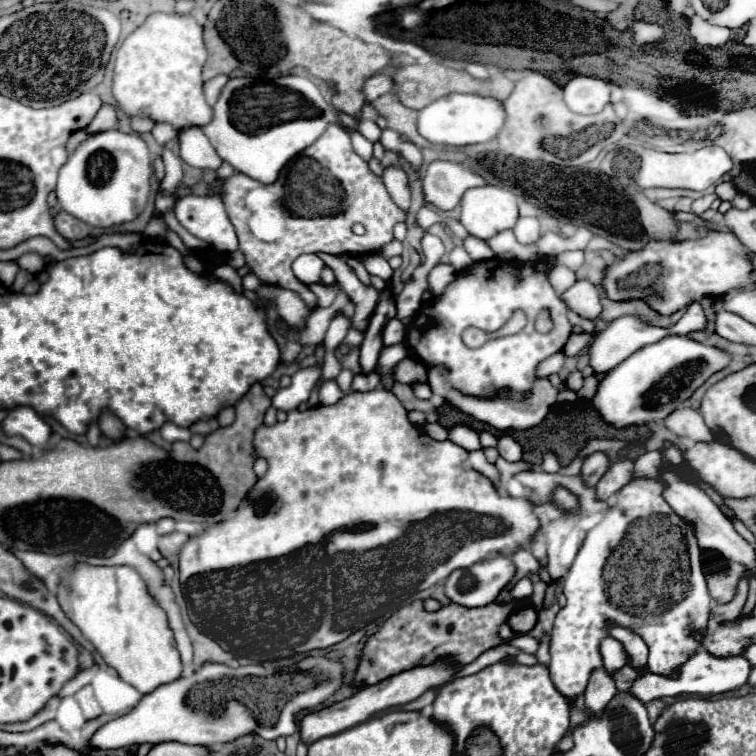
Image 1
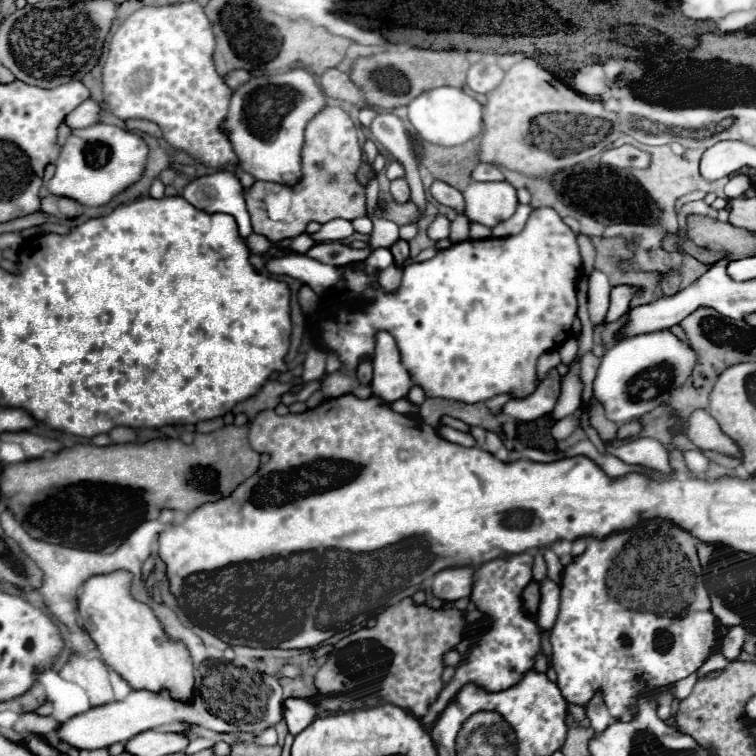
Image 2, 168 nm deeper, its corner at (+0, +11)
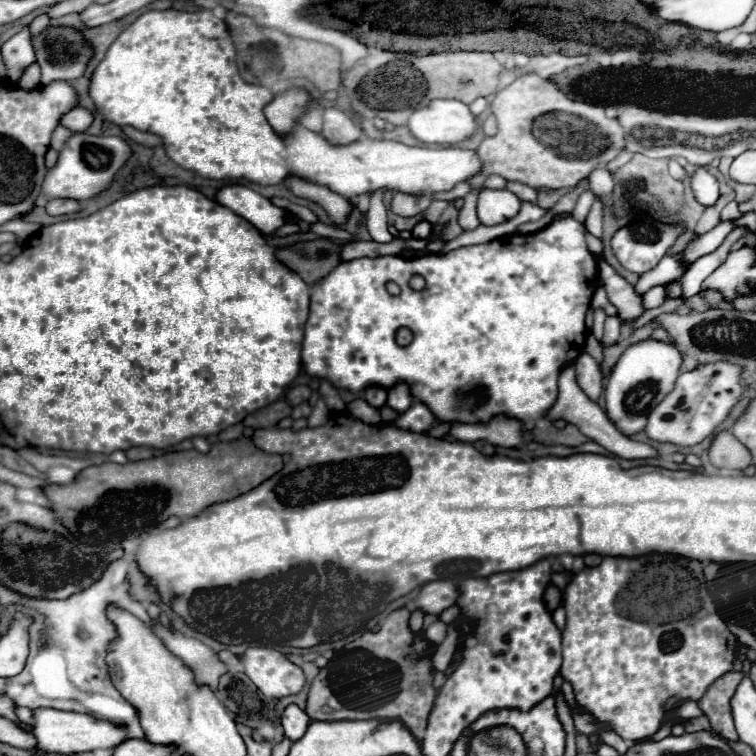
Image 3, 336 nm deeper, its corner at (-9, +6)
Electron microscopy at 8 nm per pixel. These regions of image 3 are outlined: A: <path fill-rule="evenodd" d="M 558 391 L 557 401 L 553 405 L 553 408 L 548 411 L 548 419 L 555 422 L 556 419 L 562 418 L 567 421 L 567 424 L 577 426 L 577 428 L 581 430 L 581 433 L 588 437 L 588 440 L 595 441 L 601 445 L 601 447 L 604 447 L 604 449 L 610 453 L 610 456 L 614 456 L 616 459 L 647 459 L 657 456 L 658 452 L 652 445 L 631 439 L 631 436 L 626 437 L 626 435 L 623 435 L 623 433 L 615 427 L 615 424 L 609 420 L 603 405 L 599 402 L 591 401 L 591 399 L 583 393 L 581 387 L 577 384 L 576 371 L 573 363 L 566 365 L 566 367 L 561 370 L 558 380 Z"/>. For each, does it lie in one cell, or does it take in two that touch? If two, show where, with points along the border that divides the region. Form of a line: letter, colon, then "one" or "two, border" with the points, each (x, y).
A: one

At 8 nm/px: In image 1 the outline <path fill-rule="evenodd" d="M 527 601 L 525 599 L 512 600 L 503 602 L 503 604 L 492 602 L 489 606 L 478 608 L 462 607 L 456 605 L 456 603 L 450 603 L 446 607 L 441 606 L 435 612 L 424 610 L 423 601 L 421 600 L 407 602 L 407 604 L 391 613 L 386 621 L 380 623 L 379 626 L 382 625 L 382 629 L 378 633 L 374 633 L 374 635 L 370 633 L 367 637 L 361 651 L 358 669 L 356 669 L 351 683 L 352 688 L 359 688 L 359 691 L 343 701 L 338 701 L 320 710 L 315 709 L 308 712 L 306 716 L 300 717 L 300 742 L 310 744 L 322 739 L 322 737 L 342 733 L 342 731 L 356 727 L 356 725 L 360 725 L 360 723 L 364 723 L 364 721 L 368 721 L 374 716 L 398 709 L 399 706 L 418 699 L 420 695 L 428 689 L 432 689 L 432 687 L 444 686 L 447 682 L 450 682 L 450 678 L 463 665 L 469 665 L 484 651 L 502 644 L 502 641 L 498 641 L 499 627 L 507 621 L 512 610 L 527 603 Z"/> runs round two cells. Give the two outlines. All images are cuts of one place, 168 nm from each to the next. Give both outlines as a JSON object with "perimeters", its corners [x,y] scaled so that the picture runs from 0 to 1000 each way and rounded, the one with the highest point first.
{"perimeters":[[[[545,794],[530,802],[517,815],[505,821],[505,832],[500,837],[489,837],[476,866],[474,885],[466,898],[466,910],[481,910],[499,906],[540,888],[548,882],[571,880],[581,874],[593,876],[610,884],[620,880],[640,861],[664,852],[659,848],[659,833],[668,824],[683,803],[697,798],[698,794],[677,794],[657,799],[651,796],[647,802],[619,804],[595,798],[583,802],[579,808],[561,807],[560,795]]],[[[581,874],[581,877],[573,877],[571,880],[554,881],[540,888],[532,888],[528,893],[515,896],[515,898],[509,898],[499,906],[475,910],[475,914],[471,914],[468,919],[454,927],[447,927],[423,939],[417,938],[407,942],[405,947],[397,948],[397,981],[405,984],[415,983],[415,980],[421,980],[426,975],[452,970],[452,967],[471,962],[471,959],[487,954],[495,947],[501,947],[509,942],[515,942],[515,939],[526,938],[528,934],[537,933],[537,930],[553,925],[566,911],[587,907],[591,902],[595,902],[595,897],[599,896],[606,885],[604,881],[595,880],[593,876]]]]}

